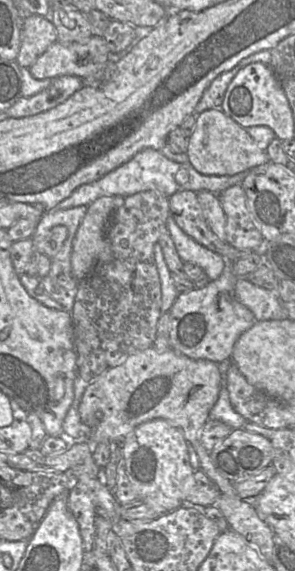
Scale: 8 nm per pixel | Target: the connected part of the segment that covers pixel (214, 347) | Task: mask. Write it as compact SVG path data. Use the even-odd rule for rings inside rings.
M225 260L221 275L198 290L179 293L170 308L170 346L176 352L191 359L204 359L215 363L231 358L234 345L245 331L256 322L252 311L235 297L238 278L232 271L232 263Z

